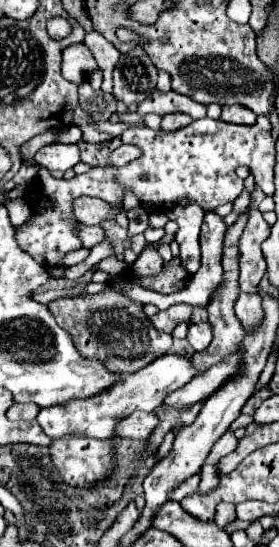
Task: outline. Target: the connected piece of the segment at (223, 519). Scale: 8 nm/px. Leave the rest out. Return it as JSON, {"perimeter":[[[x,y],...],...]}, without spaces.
{"perimeter":[[[231,502],[219,504],[219,508],[217,508],[217,512],[215,512],[215,524],[217,524],[219,528],[225,528],[225,526],[231,524],[233,520],[237,520],[237,516],[235,516],[235,504],[231,504]]]}

